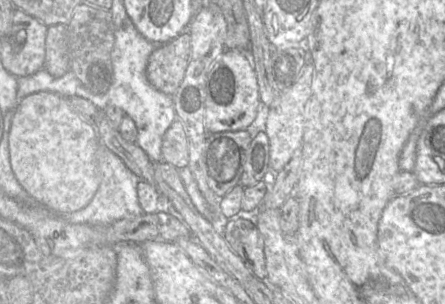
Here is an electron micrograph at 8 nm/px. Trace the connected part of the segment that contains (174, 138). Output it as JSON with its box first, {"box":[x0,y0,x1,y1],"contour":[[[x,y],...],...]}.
{"box":[161,120,188,169],"contour":[[[180,120],[173,121],[163,136],[161,153],[163,161],[177,169],[188,167],[188,141]]]}

